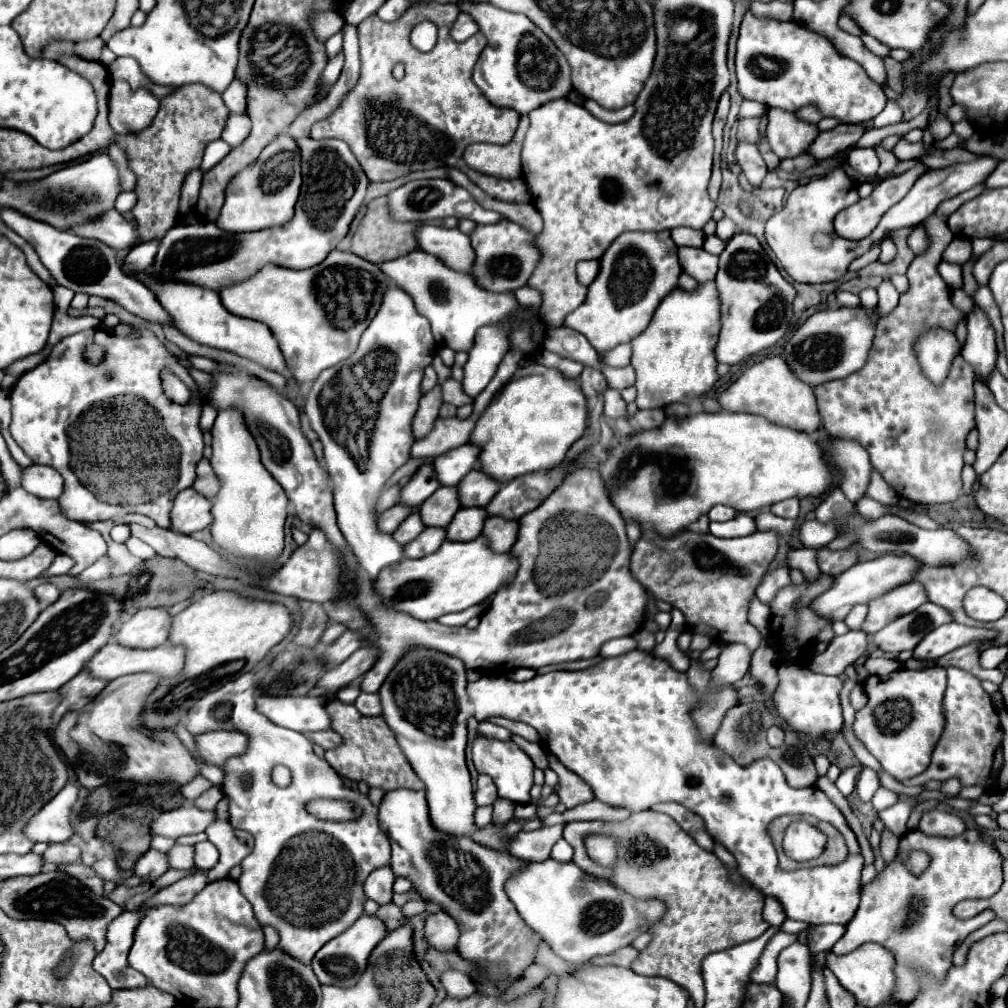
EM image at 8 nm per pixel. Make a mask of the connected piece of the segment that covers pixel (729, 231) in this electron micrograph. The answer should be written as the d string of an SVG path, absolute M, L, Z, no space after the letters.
M722 217L720 221L716 221L716 235L720 237L720 239L728 239L728 235L734 235L736 233L736 225L732 223L732 219L728 219L728 217Z

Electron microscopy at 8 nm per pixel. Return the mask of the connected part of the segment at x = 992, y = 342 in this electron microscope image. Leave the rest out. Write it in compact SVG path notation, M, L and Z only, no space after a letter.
M974 305L966 315L968 339L962 349L964 359L974 367L976 375L986 381L996 365L996 333L980 305Z

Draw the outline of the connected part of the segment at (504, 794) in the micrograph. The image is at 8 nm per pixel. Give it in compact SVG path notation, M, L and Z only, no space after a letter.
M478 735L472 745L472 761L474 761L474 767L478 773L484 773L494 781L494 785L498 789L498 797L508 799L516 805L526 805L532 801L530 789L534 785L534 781L532 781L534 763L520 747L516 747L514 741L498 741L498 739Z

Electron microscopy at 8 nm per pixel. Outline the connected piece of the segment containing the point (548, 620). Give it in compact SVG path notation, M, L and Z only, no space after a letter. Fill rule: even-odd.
M580 469L568 475L560 489L556 489L548 499L540 503L540 507L520 519L520 535L512 547L512 555L516 555L520 563L516 579L494 595L476 629L444 627L438 621L420 621L406 613L392 611L384 607L372 579L368 579L366 573L356 571L356 603L374 625L374 643L380 647L378 663L372 667L372 671L376 671L376 677L388 677L388 673L402 659L402 655L406 655L414 647L432 649L456 657L468 669L472 667L490 675L506 675L518 667L540 669L550 663L596 657L602 643L616 637L634 635L642 627L648 601L646 589L630 573L632 547L626 537L626 523L620 511L612 505L604 481L596 469Z

